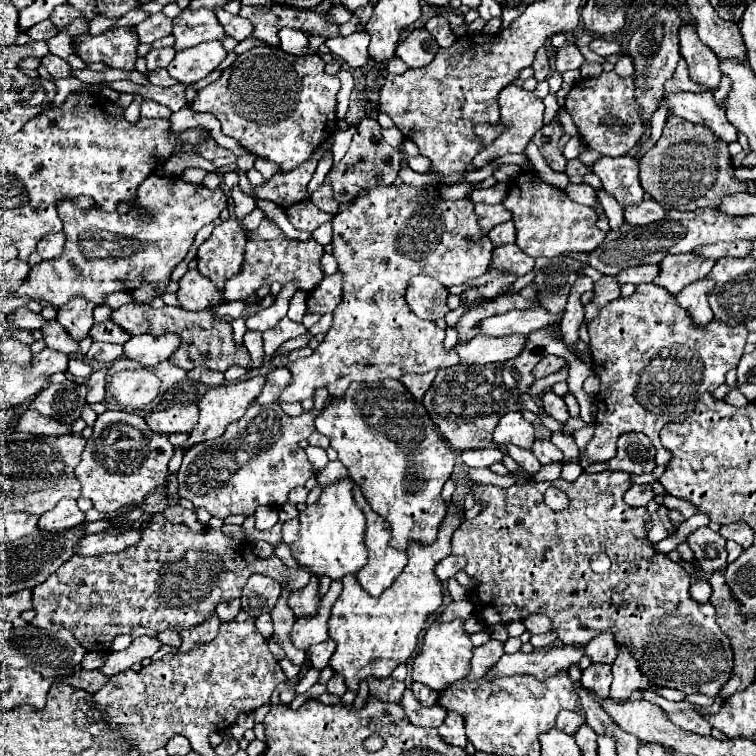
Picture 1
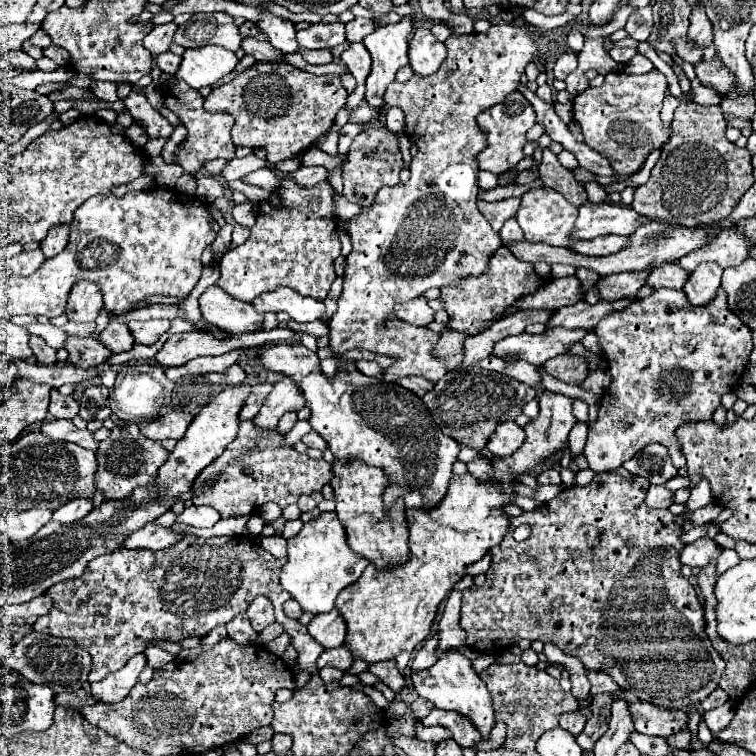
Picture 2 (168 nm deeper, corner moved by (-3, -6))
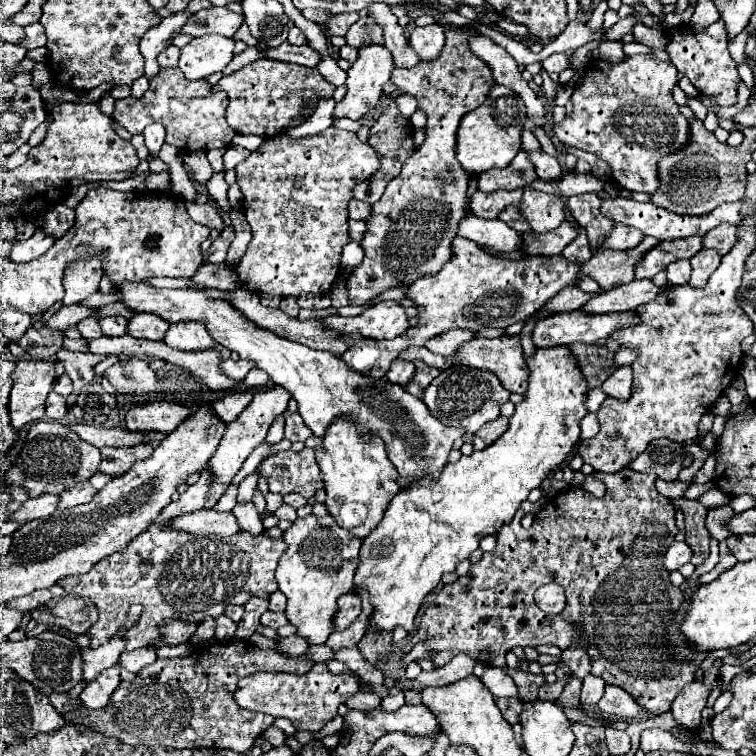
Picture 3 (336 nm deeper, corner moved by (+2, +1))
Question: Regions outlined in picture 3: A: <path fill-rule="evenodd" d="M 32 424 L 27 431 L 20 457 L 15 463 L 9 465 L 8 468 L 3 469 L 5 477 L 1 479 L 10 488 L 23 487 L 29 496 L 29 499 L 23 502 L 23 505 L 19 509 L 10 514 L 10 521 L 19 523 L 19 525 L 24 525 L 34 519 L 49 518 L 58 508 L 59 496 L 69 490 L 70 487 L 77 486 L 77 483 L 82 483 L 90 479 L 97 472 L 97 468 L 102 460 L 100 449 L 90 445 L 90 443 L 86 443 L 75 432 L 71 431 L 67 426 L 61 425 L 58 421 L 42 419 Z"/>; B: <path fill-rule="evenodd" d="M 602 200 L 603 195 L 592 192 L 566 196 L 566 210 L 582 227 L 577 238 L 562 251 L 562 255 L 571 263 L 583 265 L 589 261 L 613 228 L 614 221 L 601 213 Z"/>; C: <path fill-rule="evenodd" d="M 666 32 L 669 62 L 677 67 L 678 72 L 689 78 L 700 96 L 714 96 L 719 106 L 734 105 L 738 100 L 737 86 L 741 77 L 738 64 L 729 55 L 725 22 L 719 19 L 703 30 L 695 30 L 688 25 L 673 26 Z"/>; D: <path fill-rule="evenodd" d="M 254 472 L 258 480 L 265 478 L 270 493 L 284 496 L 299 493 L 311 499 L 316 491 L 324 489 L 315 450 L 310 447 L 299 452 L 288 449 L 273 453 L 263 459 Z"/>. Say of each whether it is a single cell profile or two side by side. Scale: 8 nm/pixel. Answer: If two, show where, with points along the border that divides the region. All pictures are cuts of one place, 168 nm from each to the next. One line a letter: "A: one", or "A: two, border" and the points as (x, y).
A: two, border (58, 496), (45, 493), (29, 498)
B: two, border (582, 230), (585, 231), (590, 250), (593, 253)
C: one
D: one

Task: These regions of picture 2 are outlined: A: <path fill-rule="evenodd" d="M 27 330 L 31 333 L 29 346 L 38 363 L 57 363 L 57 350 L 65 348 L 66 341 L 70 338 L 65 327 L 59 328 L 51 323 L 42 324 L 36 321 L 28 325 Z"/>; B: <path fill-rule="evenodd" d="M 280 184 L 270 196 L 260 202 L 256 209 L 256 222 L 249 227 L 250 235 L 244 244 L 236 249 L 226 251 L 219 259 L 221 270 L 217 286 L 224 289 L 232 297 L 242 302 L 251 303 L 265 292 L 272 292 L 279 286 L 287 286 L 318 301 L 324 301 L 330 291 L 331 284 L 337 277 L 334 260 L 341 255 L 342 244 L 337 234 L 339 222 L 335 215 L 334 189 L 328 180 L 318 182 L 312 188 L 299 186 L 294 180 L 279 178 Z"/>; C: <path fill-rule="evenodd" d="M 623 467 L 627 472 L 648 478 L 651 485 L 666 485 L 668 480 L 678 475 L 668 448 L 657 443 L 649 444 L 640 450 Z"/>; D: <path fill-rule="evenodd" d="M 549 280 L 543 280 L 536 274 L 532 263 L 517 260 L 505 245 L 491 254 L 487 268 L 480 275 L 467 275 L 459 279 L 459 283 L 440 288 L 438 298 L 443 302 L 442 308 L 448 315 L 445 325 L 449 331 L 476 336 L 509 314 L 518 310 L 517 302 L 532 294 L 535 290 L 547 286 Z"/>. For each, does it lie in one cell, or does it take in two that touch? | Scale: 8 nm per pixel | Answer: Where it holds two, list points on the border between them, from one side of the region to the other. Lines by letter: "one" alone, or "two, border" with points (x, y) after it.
A: two, border (31, 335), (39, 335), (56, 350)
B: one
C: one
D: one

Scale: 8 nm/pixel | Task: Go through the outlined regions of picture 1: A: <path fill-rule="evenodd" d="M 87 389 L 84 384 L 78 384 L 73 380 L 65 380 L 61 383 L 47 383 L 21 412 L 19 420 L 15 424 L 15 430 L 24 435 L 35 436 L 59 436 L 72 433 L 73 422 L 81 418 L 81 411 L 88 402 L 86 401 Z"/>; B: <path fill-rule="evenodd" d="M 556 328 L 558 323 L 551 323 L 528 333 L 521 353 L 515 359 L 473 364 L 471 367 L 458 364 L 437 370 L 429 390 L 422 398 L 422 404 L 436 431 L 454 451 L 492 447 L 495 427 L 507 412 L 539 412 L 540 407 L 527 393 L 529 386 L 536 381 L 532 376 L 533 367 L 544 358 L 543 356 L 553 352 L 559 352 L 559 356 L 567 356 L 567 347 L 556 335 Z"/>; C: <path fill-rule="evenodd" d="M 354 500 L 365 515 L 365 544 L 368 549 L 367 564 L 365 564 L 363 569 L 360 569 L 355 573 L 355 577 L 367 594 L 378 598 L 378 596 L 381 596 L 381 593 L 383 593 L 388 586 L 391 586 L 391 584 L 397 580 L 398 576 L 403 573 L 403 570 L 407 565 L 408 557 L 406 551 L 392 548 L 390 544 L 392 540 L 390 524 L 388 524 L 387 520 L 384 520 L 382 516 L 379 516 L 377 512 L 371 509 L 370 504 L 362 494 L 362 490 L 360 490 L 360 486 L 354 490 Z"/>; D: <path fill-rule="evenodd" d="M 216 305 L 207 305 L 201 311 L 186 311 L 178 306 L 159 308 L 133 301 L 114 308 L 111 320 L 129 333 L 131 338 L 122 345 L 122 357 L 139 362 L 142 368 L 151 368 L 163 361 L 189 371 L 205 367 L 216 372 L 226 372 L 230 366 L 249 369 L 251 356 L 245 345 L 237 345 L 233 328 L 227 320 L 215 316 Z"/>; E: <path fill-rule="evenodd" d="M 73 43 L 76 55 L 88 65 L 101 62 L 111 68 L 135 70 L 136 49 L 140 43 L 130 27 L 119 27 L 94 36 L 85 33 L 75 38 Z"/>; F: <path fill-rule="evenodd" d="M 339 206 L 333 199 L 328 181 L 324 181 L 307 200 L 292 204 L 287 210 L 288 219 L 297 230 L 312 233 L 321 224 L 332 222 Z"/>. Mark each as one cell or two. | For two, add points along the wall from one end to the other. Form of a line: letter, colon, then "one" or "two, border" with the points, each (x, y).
A: two, border (26, 407), (34, 409), (46, 417), (51, 417), (61, 423), (70, 425)
B: one
C: one
D: two, border (131, 336), (139, 333), (153, 335), (174, 333), (179, 342), (168, 360)
E: one
F: two, border (308, 199), (321, 209), (333, 215)

